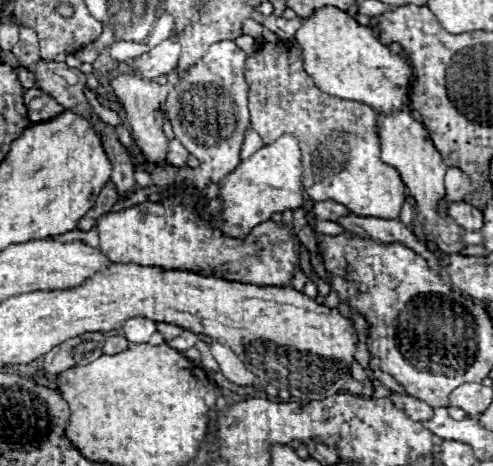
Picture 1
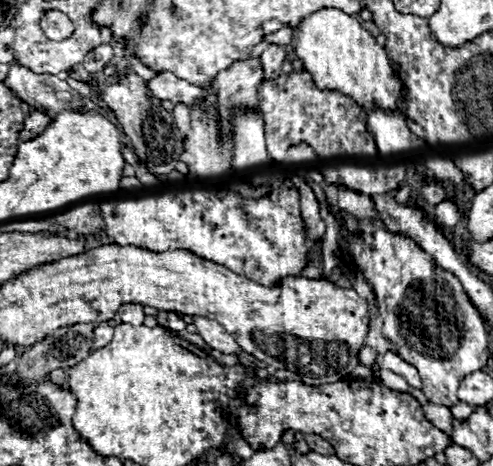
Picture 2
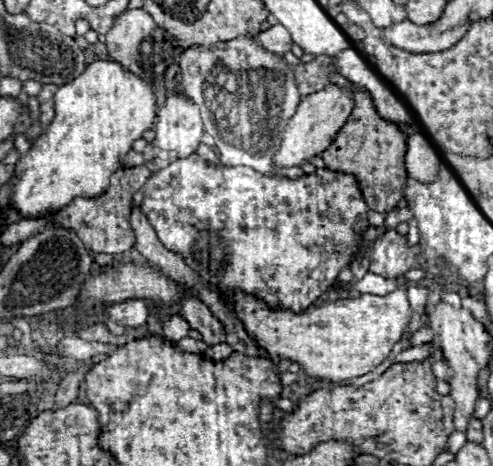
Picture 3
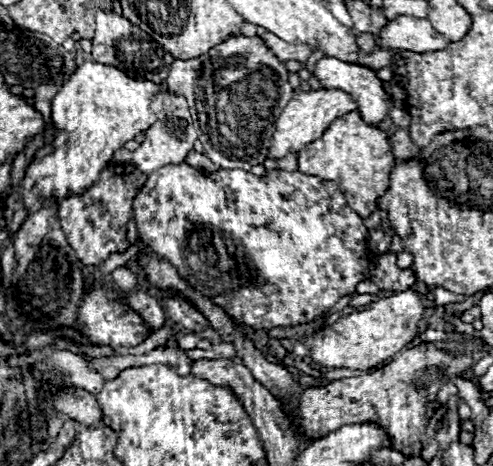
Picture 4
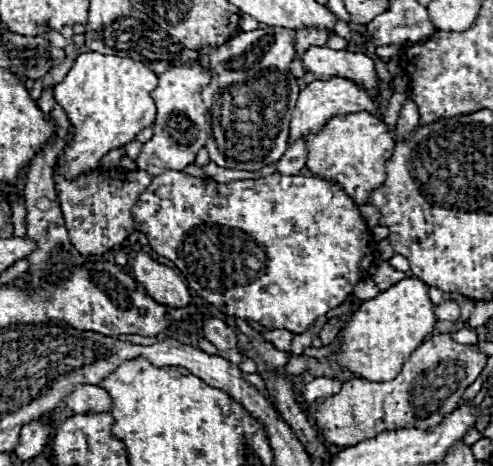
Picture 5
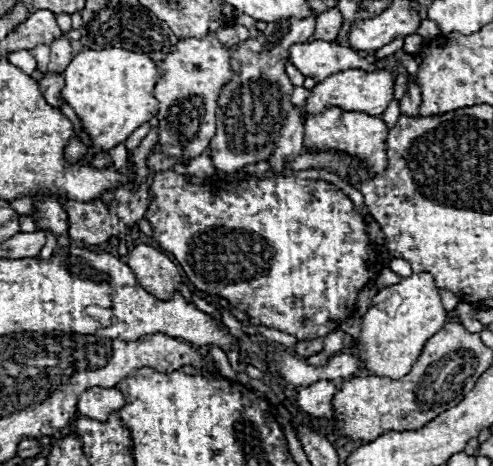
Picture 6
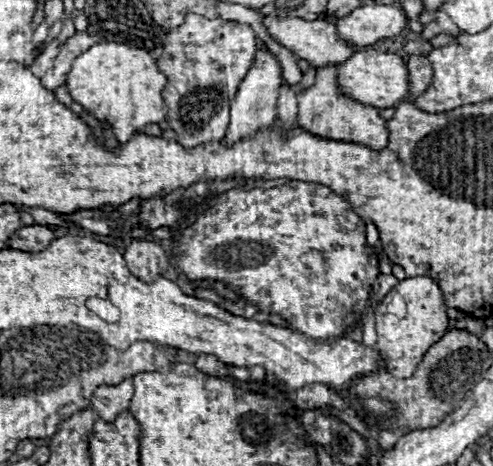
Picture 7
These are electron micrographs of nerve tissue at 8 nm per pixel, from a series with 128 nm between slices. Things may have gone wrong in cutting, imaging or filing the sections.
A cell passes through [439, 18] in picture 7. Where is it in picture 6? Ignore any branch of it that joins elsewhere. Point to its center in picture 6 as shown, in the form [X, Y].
[412, 44]

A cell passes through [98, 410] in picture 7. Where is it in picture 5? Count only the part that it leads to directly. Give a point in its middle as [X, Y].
[85, 399]

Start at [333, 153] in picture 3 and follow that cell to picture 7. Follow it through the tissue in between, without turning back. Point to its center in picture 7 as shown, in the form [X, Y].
[320, 110]

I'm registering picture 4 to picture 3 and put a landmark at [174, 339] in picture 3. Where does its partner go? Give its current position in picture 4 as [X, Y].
[174, 352]

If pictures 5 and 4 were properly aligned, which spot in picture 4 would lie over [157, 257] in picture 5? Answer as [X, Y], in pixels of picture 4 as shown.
[157, 261]

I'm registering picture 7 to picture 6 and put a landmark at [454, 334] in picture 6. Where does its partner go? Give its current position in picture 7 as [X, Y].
[449, 343]

